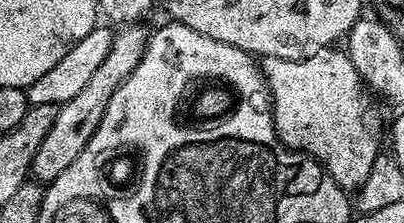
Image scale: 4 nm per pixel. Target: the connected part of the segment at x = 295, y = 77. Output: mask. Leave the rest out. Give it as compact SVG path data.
M344 51L332 52L328 53L330 56L326 58L325 64L317 60L321 58L306 58L300 62L277 62L272 65L273 76L271 72L267 83L273 102L273 128L288 148L313 157L335 183L346 190L357 190L367 178L367 174L371 174L375 158L383 152L381 116L373 105L374 97L370 89L349 61L348 55Z

